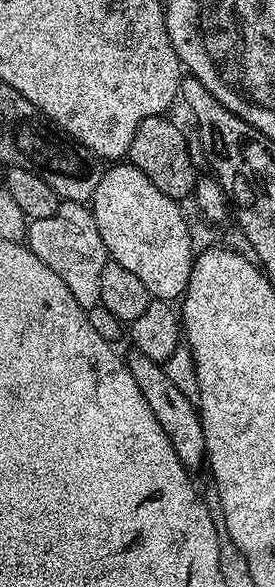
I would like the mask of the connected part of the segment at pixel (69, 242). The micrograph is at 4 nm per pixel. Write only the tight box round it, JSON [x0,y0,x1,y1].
[24,202,110,309]

